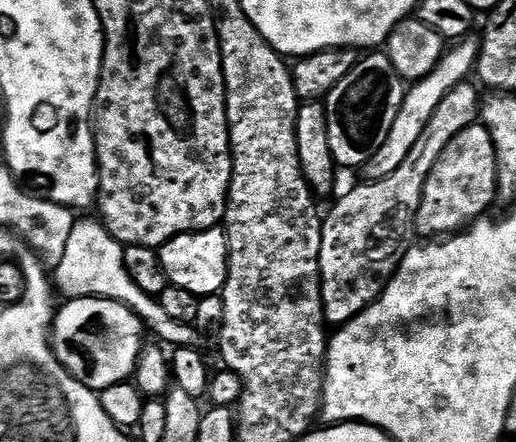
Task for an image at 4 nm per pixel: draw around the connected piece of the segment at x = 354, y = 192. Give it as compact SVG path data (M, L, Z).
M473 82L455 86L439 102L435 114L431 114L427 130L423 130L419 142L415 142L415 147L407 153L407 159L390 176L361 182L358 188L351 189L346 196L338 195L337 205L329 213L324 213L319 270L326 325L340 326L351 322L351 318L367 310L367 306L371 306L371 302L383 294L389 279L401 265L401 259L414 243L423 186L427 186L427 178L431 170L435 170L435 162L439 162L451 138L478 123L483 96L477 93L476 87L478 85Z

